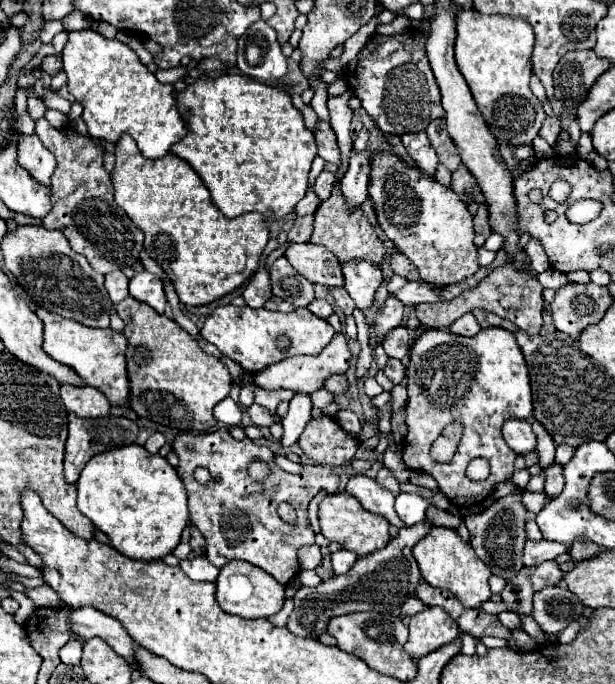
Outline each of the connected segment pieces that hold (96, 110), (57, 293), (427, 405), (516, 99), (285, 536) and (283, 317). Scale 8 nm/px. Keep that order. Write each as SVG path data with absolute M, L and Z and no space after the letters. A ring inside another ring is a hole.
M75 30L69 32L61 60L69 94L83 106L81 118L93 138L117 144L121 134L129 134L141 154L155 160L165 156L171 144L187 134L183 118L175 108L173 86L161 84L123 42L107 40L95 30Z
M17 226L1 240L1 252L9 272L37 306L89 328L109 328L111 300L103 286L103 274L95 272L81 254L73 252L63 232L43 226Z
M485 328L473 338L455 336L445 330L425 330L411 348L409 368L407 368L407 436L403 442L403 462L409 470L425 472L433 476L439 484L439 490L457 506L469 508L481 504L493 490L493 484L505 482L513 474L513 462L517 454L505 444L501 438L501 426L509 418L531 418L531 386L529 386L529 370L523 358L521 348L517 346L515 334L503 328ZM453 420L463 420L465 430L463 438L457 446L455 456L449 462L437 462L431 458L431 444L441 434L441 428L451 424ZM473 458L485 458L491 466L491 474L487 480L469 480L467 464Z
M461 10L457 16L455 60L459 72L469 84L477 108L481 110L493 136L507 140L513 146L531 144L545 120L543 104L529 88L533 42L531 24L523 18L503 14L485 16L475 10Z
M227 428L197 436L177 434L177 438L173 440L173 452L179 456L177 474L187 488L191 522L207 540L205 556L217 568L225 566L229 560L251 562L253 566L259 566L267 574L271 574L279 584L287 586L301 570L297 550L305 544L315 544L315 532L307 518L307 506L319 492L337 492L339 476L329 466L321 464L303 466L299 474L291 474L271 462L269 476L265 480L251 480L247 474L251 460L273 458L273 452L249 438L241 442L233 440ZM189 446L193 446L193 450L189 450ZM197 466L205 466L209 470L211 478L207 486L195 482L193 470ZM281 502L289 502L297 510L297 526L289 526L279 518L277 506Z
M225 304L219 306L207 320L205 326L201 328L201 336L215 344L225 356L229 356L233 362L237 362L243 370L257 374L261 370L265 370L267 366L281 362L285 358L297 356L297 354L315 354L321 352L333 338L333 328L327 320L311 316L311 312L307 308L297 308L289 314L285 312L273 312L273 310L265 310L265 308L249 308L249 306L233 306L233 304ZM281 334L287 334L291 340L291 348L281 352L277 350L275 342Z

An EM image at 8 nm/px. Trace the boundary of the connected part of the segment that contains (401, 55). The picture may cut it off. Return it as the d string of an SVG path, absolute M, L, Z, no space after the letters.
M407 30L397 36L371 36L367 44L359 50L343 72L343 78L361 100L361 108L375 120L381 132L389 134L407 134L421 132L427 124L443 116L439 86L435 84L427 52L425 52L425 34L417 30Z

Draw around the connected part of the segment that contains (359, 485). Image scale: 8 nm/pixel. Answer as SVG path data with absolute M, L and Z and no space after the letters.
M355 474L347 482L347 492L355 496L363 504L363 508L367 508L369 512L383 516L391 526L395 528L405 526L395 514L395 508L393 508L395 496L387 488L381 488L375 478L369 478L365 474Z

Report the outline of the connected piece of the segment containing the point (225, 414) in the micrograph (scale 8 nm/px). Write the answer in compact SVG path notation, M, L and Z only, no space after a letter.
M225 398L225 400L221 400L221 402L215 406L213 416L217 418L217 422L223 422L223 424L227 424L227 426L235 426L235 424L241 424L243 412L241 412L239 404L235 404L231 398Z

